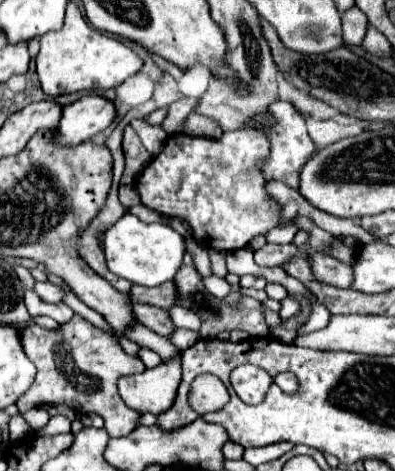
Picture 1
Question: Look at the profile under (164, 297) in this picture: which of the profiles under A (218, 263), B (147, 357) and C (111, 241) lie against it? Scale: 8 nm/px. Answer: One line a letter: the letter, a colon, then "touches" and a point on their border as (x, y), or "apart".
A: apart
B: apart
C: touches (152, 286)

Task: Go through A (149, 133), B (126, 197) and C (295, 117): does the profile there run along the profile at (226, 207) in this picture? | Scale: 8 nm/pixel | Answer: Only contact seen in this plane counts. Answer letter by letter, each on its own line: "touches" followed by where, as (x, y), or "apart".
A: touches (162, 147)
B: touches (137, 193)
C: touches (268, 155)

